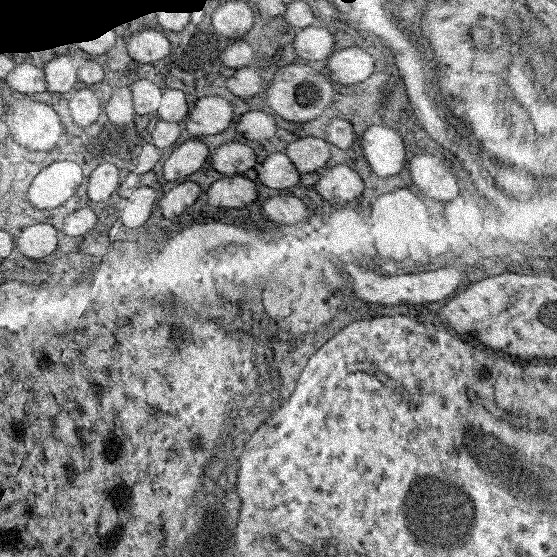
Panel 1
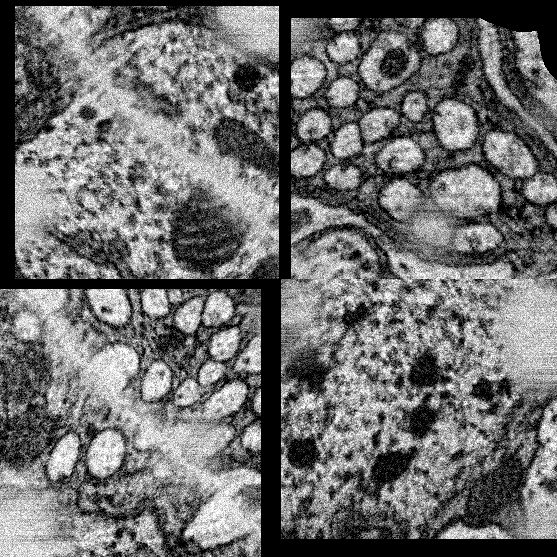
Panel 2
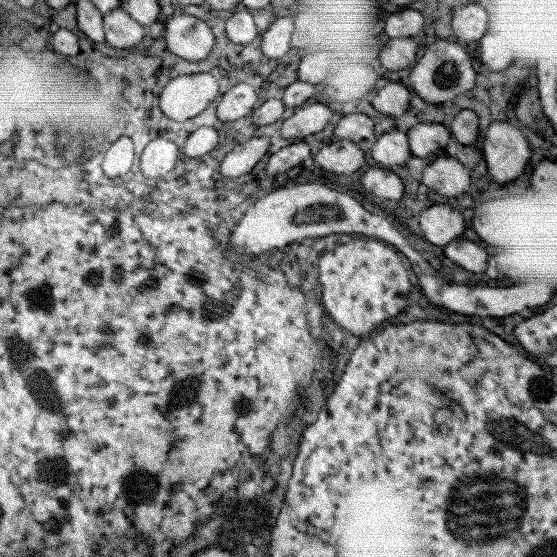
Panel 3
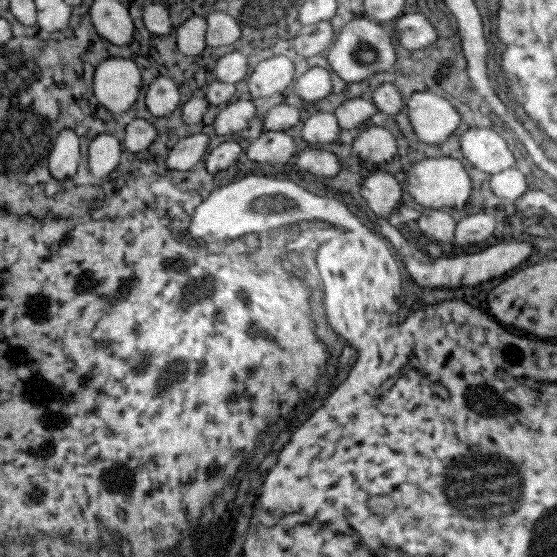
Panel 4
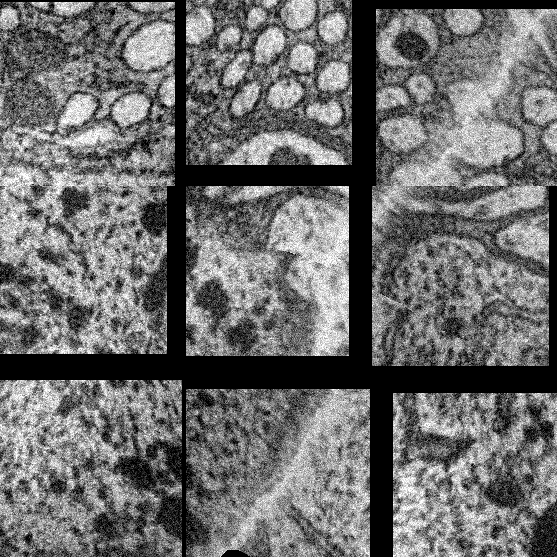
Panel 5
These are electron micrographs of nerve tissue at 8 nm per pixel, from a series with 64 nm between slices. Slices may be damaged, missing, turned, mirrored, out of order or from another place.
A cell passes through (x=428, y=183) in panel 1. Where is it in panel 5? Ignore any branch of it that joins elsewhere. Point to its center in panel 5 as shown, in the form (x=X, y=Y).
(x=541, y=106)

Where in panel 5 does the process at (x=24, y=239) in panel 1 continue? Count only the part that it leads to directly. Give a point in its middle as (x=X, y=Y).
(x=132, y=109)

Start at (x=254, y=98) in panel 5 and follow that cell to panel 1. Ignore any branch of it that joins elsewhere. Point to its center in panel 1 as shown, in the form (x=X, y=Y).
(x=182, y=195)

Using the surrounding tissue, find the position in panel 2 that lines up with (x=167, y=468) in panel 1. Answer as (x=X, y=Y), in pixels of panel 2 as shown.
(x=473, y=403)

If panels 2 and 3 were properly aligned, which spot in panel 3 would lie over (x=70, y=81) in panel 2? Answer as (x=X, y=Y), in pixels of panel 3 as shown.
(x=343, y=348)

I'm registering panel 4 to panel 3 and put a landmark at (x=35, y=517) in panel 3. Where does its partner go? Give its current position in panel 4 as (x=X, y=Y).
(x=17, y=487)

